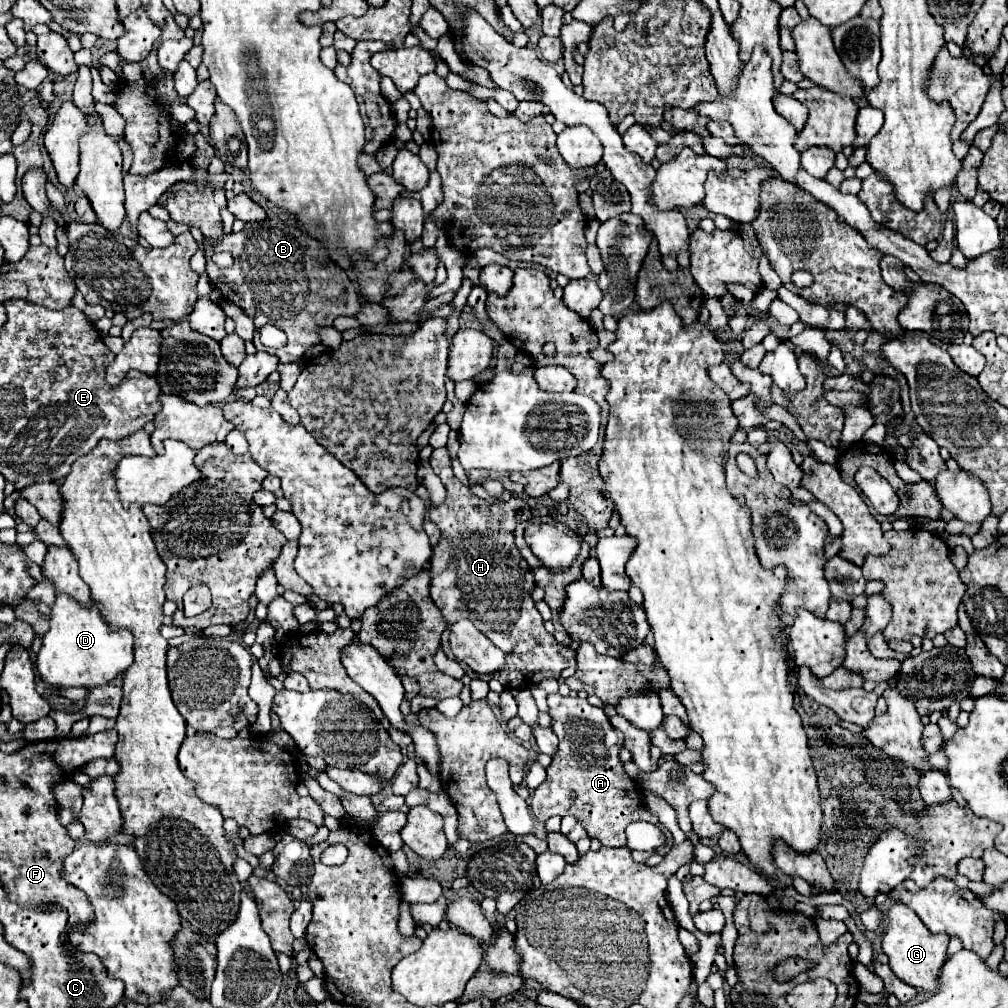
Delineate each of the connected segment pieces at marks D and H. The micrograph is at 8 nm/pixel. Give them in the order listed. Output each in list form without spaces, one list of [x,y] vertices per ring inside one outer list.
[[[57,596],[53,614],[49,618],[51,628],[43,636],[43,646],[37,656],[37,670],[43,682],[65,690],[65,688],[97,688],[111,684],[115,678],[133,664],[133,634],[131,632],[111,632],[95,602],[83,608],[67,596]]]
[[[437,448],[431,454],[431,466],[441,476],[447,498],[441,502],[441,548],[433,548],[433,556],[429,562],[431,570],[431,598],[437,604],[437,608],[443,612],[447,624],[467,618],[471,620],[497,648],[505,652],[505,664],[495,674],[495,678],[507,688],[507,690],[521,690],[533,684],[539,684],[545,678],[559,678],[561,672],[569,666],[575,666],[575,650],[565,648],[557,644],[557,640],[545,630],[539,610],[535,608],[535,602],[531,598],[531,592],[535,588],[533,572],[523,560],[521,552],[515,546],[513,532],[519,522],[531,518],[531,508],[523,498],[511,498],[505,504],[489,504],[477,496],[471,494],[469,486],[459,482],[451,468],[451,458],[447,448]]]

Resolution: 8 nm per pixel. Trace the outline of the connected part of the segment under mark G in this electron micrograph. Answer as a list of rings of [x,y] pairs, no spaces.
[[[893,904],[887,912],[887,932],[883,936],[883,952],[889,956],[889,966],[905,984],[923,992],[937,992],[939,972],[947,960],[949,936],[933,934],[921,918],[905,904]]]

